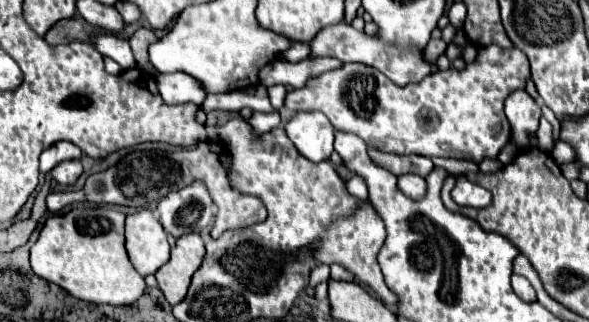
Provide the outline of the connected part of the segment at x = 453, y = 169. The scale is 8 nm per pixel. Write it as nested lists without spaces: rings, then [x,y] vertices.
[[[434,157],[434,167],[442,167],[446,169],[450,175],[462,175],[462,173],[468,173],[468,171],[474,171],[478,173],[478,165],[472,163],[472,161],[458,161],[458,159],[444,159],[444,157]]]

